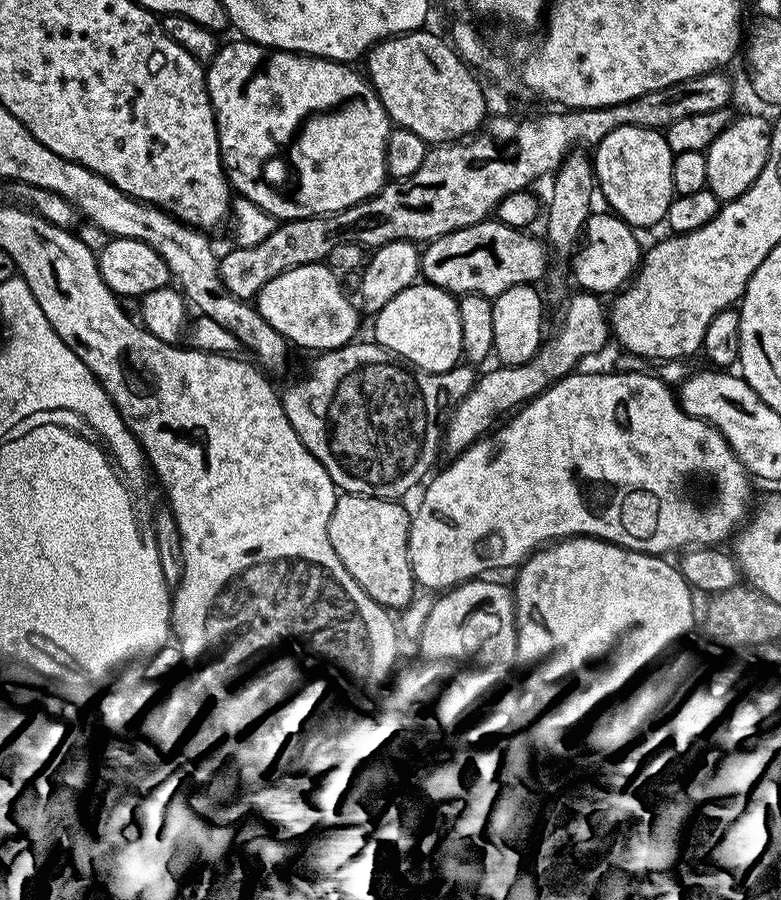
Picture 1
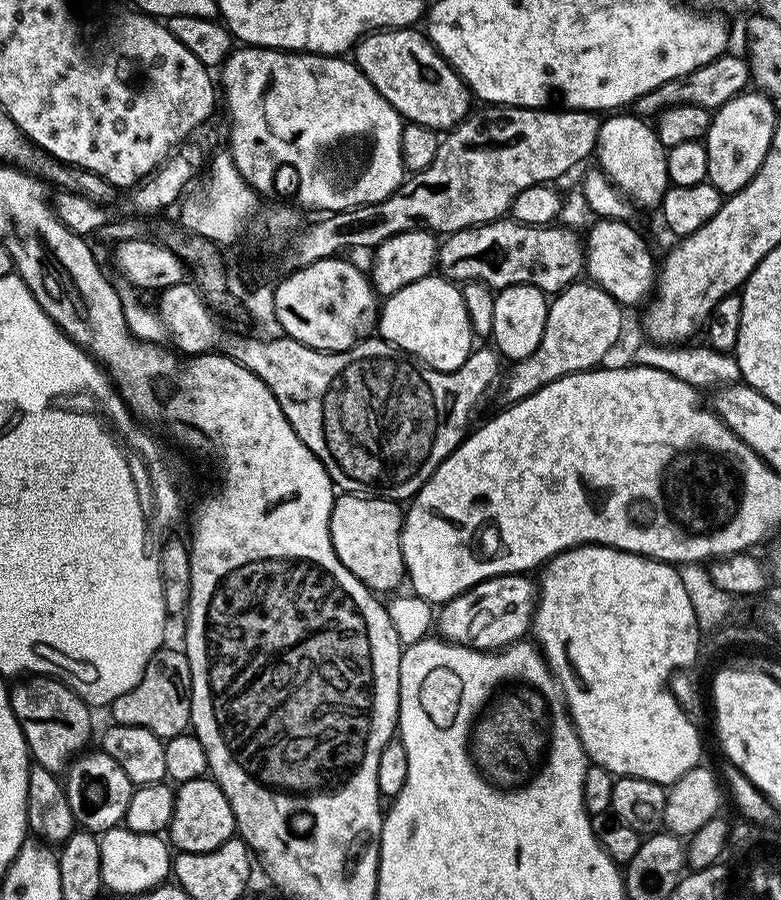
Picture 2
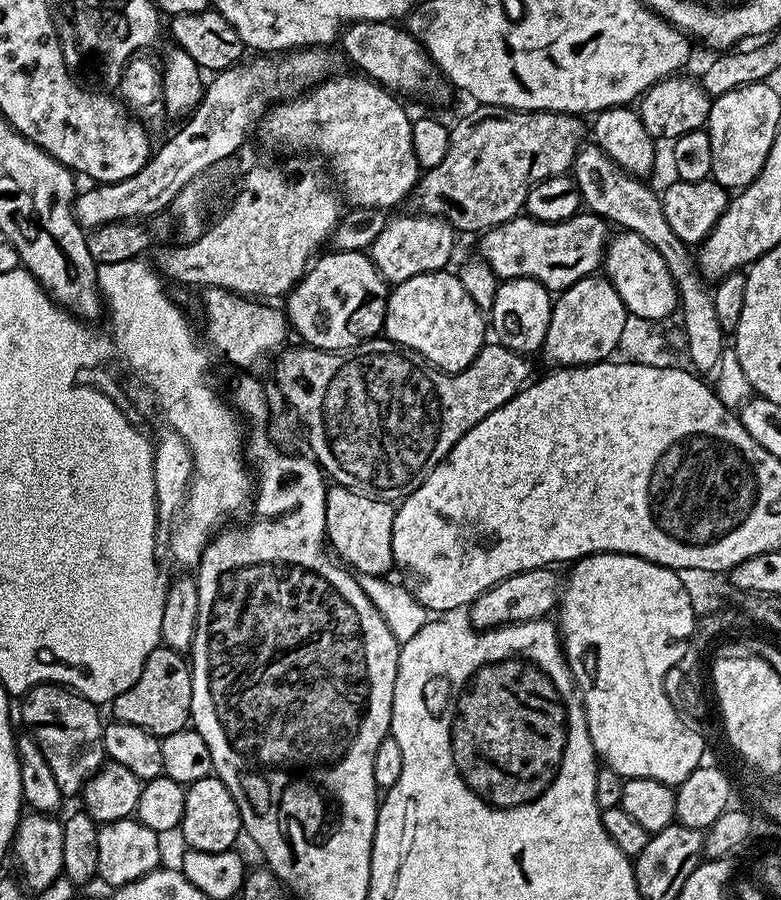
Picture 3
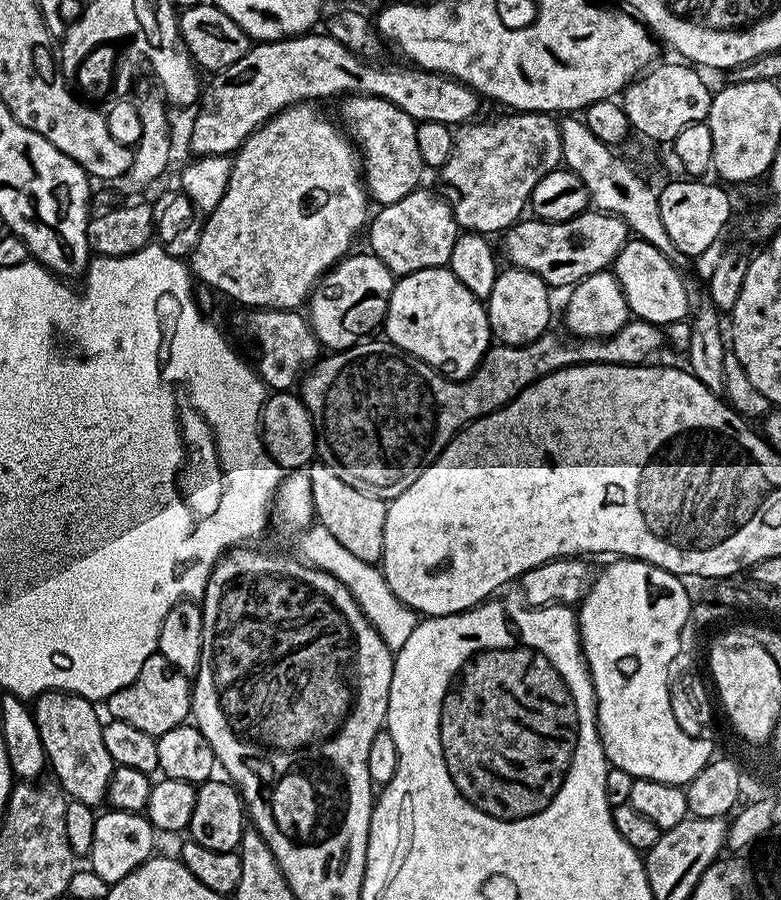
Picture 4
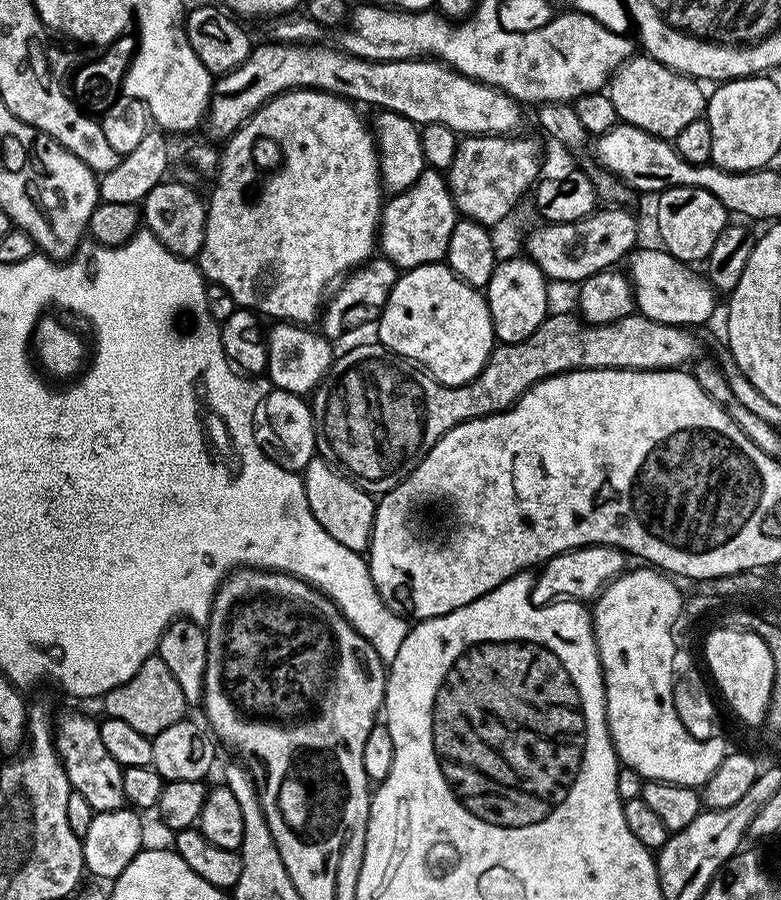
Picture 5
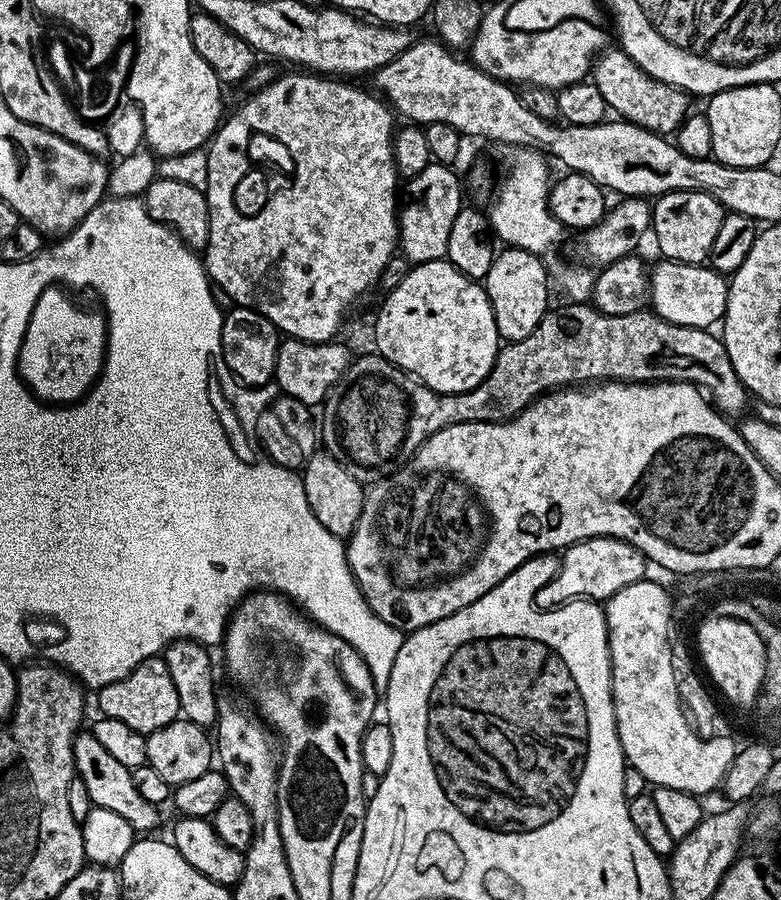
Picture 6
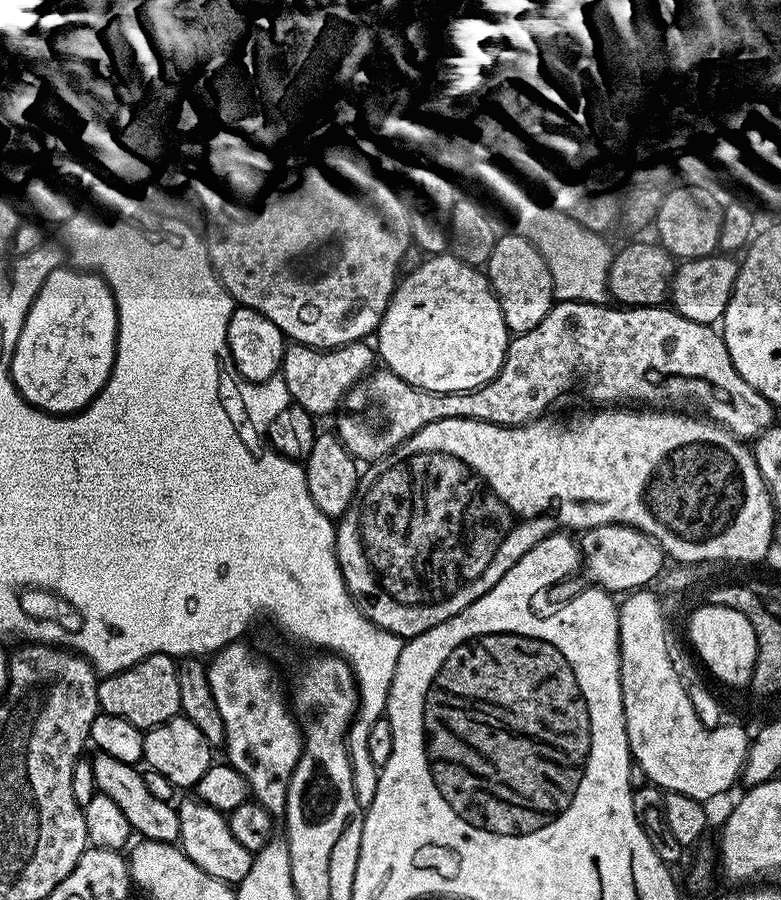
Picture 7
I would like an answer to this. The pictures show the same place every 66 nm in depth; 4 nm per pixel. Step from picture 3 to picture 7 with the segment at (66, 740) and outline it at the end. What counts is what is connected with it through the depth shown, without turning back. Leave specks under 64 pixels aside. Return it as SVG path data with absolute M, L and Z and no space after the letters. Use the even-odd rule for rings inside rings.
M96 752L91 757L94 782L103 795L109 796L112 801L126 814L126 822L130 822L133 833L137 837L163 844L171 844L180 839L180 826L182 817L175 812L169 801L154 798L150 790L146 790L144 772L139 767L118 762L118 758L110 758L110 754Z

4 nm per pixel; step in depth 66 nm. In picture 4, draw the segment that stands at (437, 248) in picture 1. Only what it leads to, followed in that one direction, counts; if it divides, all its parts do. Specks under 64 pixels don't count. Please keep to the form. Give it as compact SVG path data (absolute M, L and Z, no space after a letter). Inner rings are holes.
M586 210L566 222L521 218L502 236L507 263L538 274L549 288L572 287L590 274L611 269L629 238L629 227L622 217L597 210Z

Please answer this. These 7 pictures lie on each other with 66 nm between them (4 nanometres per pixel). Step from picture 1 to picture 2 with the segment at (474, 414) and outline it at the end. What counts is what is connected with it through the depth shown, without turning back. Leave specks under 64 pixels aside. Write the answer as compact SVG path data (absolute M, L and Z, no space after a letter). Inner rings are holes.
M591 282L569 284L561 292L555 293L548 305L546 330L542 330L538 350L515 361L511 365L512 373L503 377L499 389L503 403L516 404L558 378L603 365L607 361L604 359L608 351L619 342L624 332L624 312L625 309L609 292Z

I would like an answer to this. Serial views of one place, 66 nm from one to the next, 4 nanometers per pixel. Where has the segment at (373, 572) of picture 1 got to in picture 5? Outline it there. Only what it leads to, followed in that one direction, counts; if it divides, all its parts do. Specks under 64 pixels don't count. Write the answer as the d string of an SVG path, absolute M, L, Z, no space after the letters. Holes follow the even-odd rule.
M319 458L312 460L304 467L302 479L308 505L314 518L318 518L322 530L326 530L330 538L342 542L346 550L354 550L361 554L367 553L377 505L373 493L358 487L344 473L337 472L328 461Z

